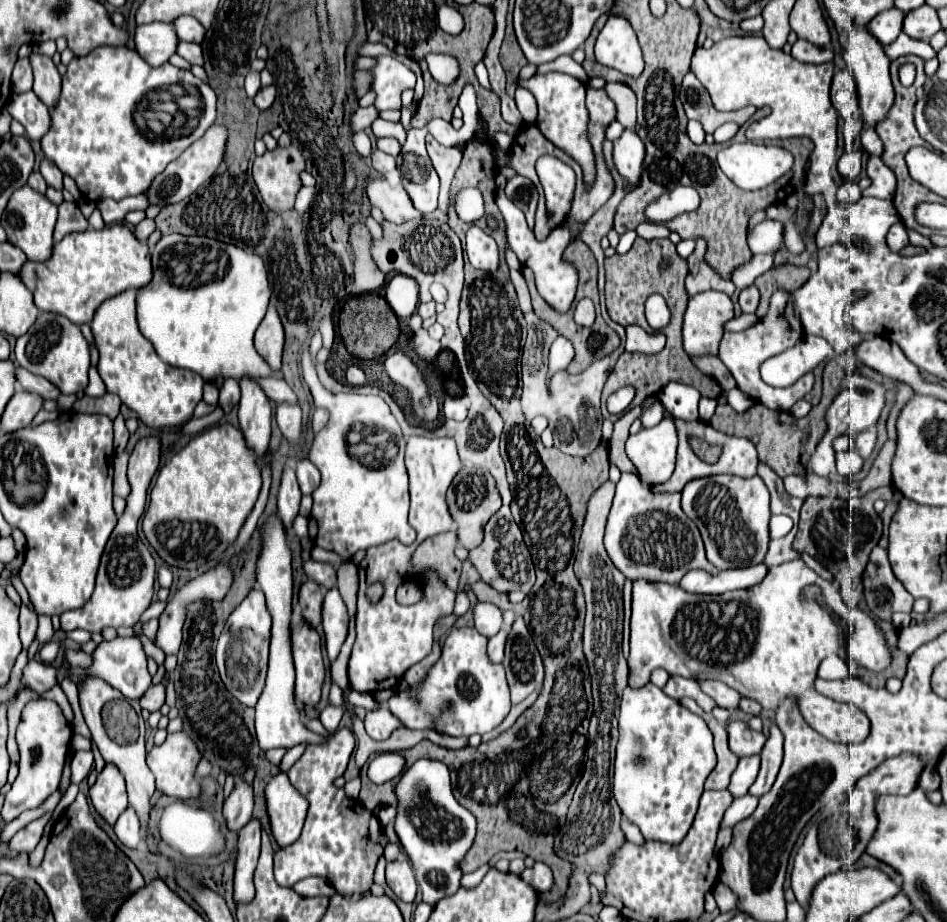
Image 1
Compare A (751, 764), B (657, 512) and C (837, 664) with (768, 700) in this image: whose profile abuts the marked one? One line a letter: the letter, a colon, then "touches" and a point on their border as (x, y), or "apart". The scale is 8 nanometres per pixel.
A: apart
B: touches (656, 581)
C: touches (819, 664)

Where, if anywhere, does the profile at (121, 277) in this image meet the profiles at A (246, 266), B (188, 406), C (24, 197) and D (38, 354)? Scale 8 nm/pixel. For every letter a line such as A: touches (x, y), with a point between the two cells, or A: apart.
A: touches (152, 273)
B: touches (111, 298)
C: touches (44, 260)
D: touches (63, 315)

